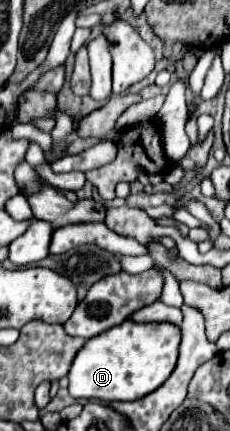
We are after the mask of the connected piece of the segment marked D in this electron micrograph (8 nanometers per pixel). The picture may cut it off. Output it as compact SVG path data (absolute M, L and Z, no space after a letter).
M124 320L120 326L90 338L76 354L68 372L70 394L74 398L132 402L144 398L162 386L176 368L180 346L180 328L170 322L138 324Z

